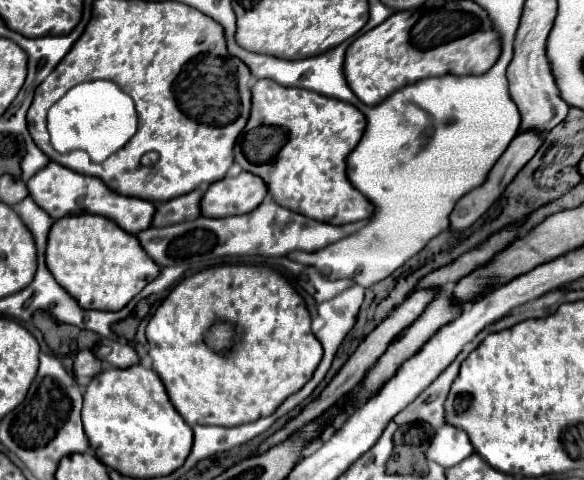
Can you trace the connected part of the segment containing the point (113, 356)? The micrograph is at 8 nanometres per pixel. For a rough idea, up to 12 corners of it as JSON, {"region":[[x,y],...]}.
{"region":[[102,338],[92,352],[114,368],[140,362],[132,346]]}

